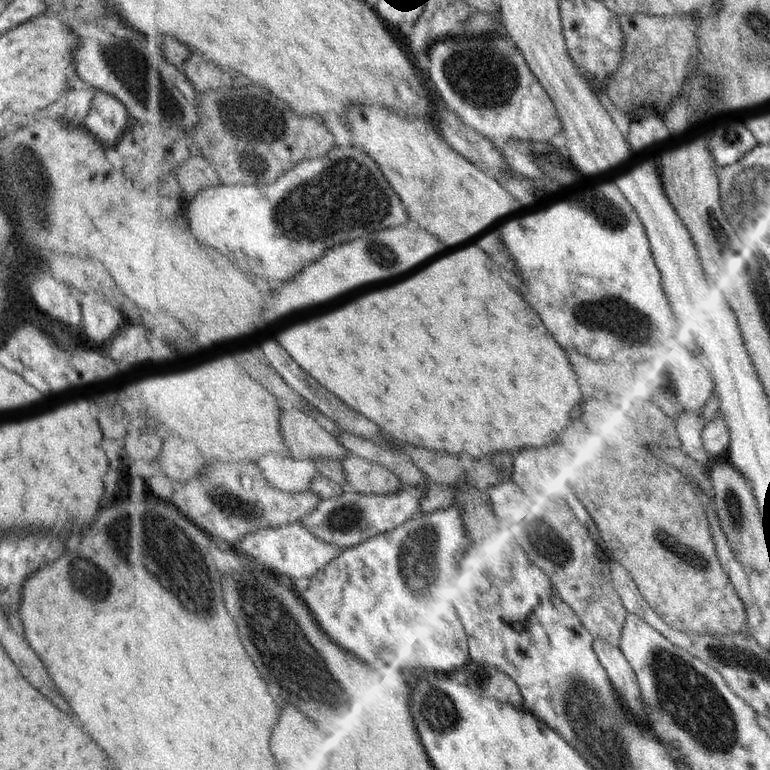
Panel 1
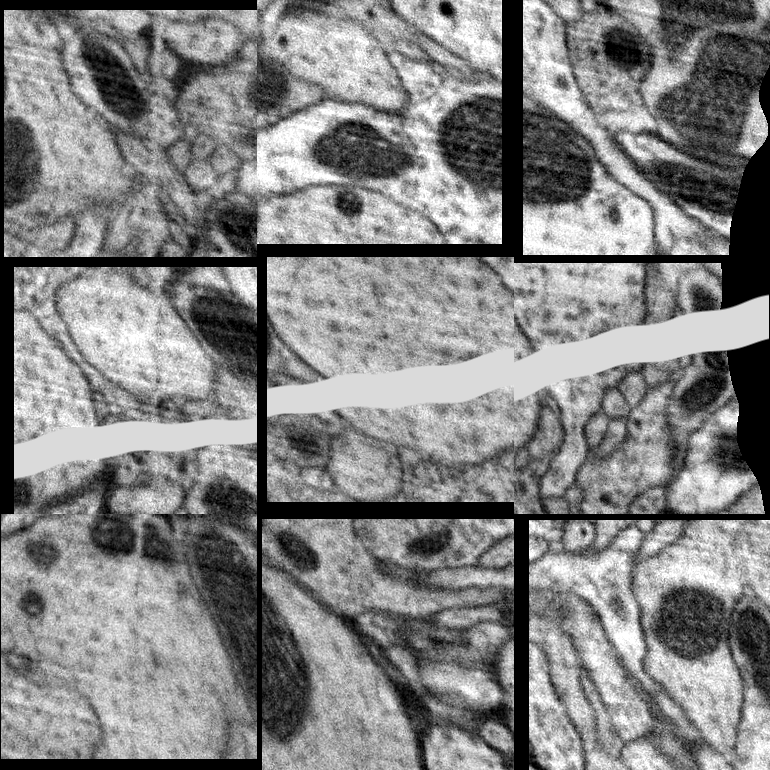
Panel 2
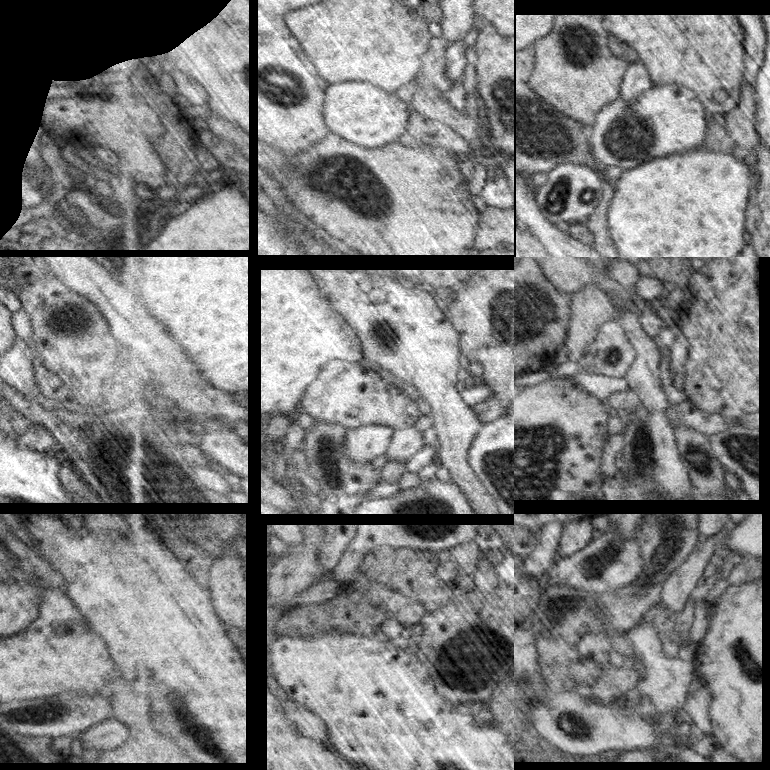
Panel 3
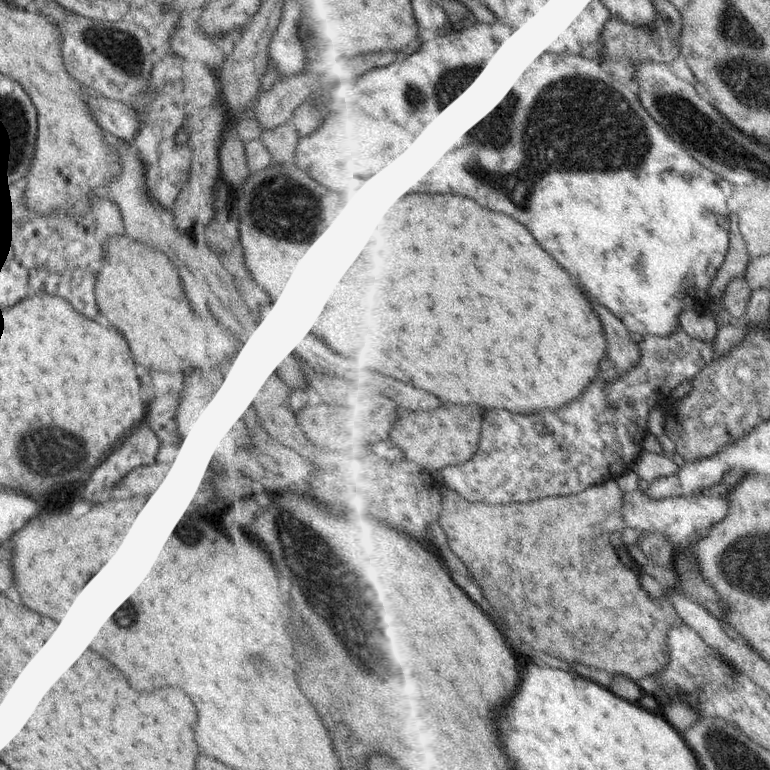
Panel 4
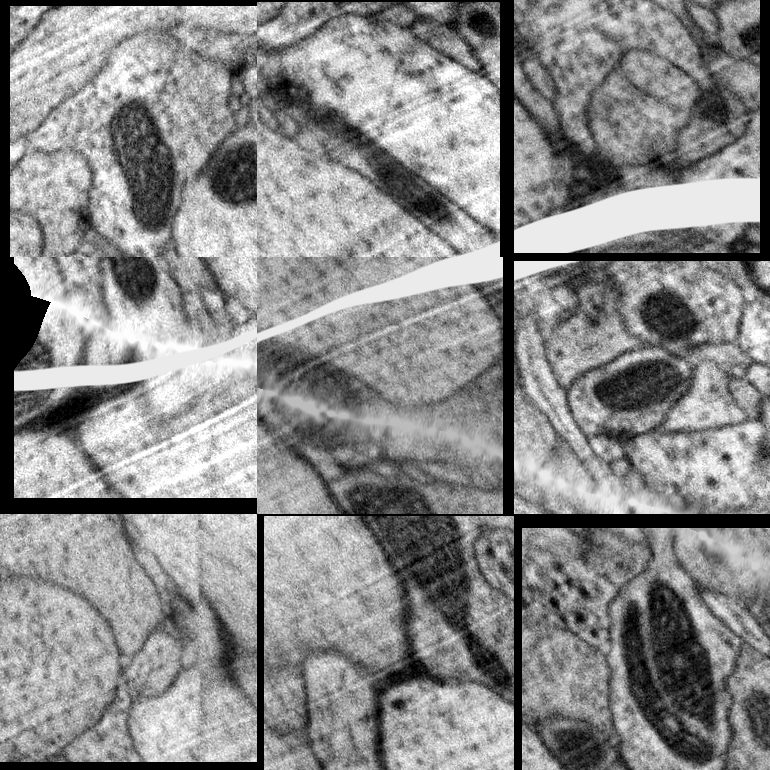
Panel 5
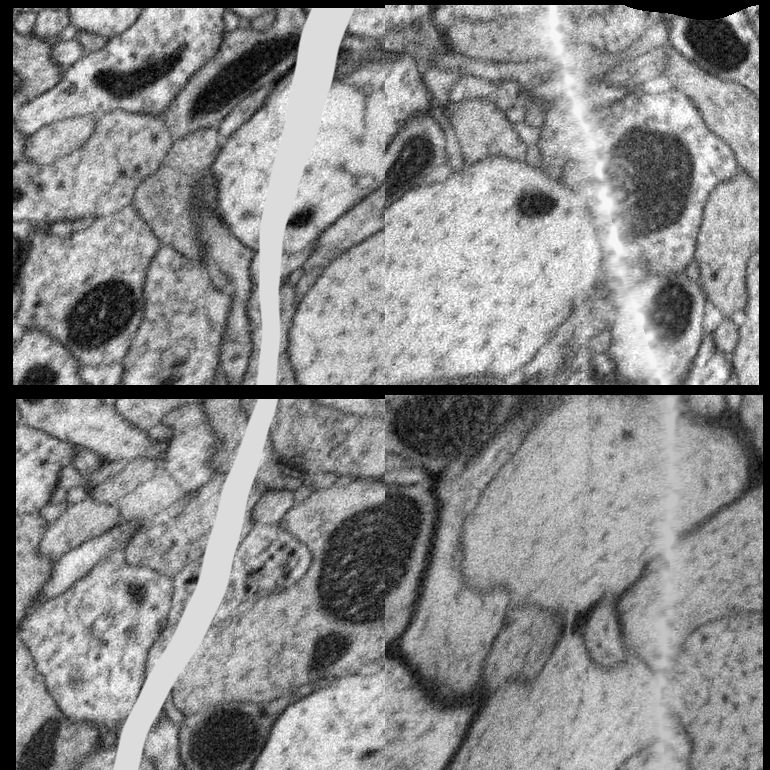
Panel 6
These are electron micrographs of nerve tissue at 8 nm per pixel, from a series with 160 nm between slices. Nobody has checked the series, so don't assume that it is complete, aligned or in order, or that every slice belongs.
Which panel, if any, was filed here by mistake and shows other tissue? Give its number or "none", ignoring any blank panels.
3

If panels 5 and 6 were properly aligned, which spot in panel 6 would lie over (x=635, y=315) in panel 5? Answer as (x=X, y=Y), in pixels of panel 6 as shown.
(x=121, y=314)

